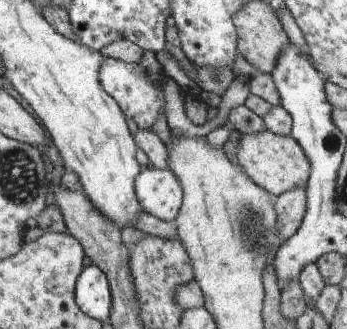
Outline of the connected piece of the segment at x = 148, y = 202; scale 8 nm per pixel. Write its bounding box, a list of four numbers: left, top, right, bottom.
[136,168,184,221]

